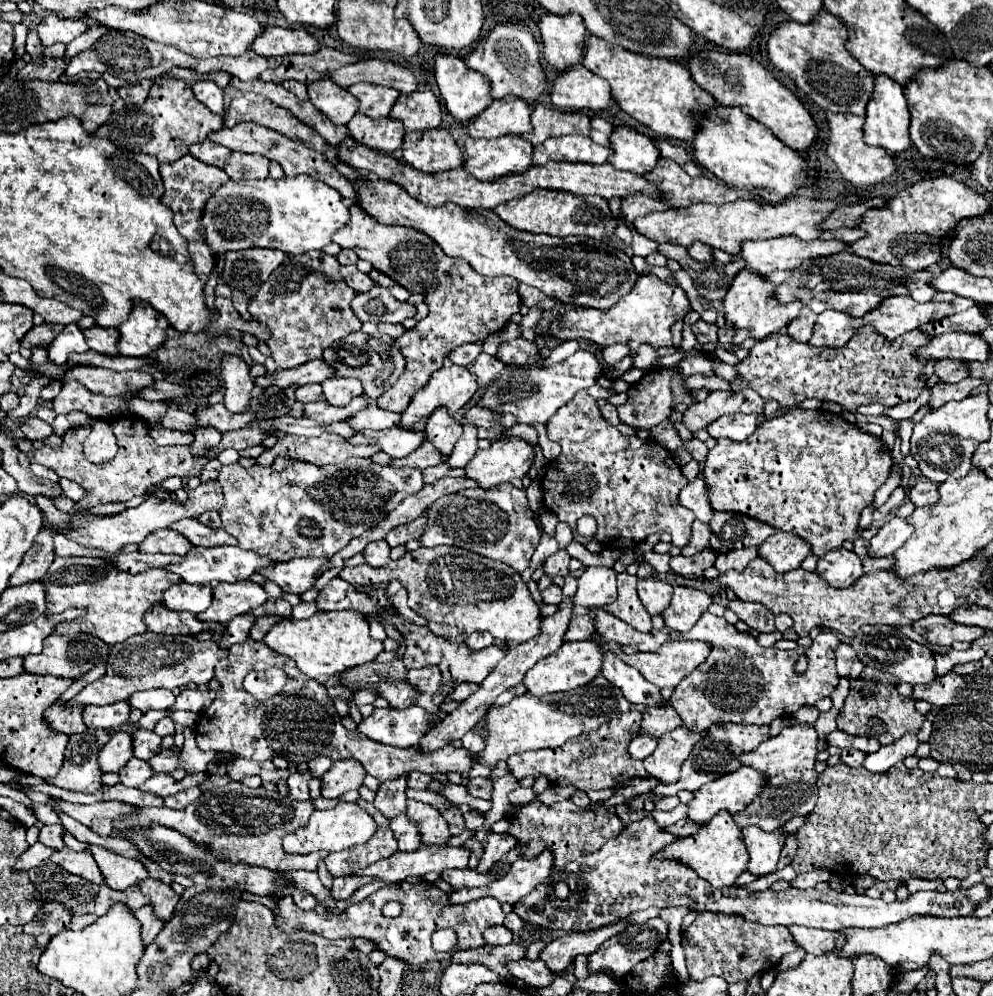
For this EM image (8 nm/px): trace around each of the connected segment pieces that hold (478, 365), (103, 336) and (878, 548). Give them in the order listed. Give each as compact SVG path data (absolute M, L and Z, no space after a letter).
M480 354L474 364L466 366L472 374L476 374L476 382L478 386L486 386L488 382L492 382L492 378L496 378L504 368L506 364L502 364L496 356L488 356L488 354Z
M88 328L84 330L84 336L86 336L86 344L90 346L90 350L98 352L98 354L106 354L106 356L116 356L118 354L118 348L116 348L116 342L118 342L118 330L114 328Z
M892 518L888 520L878 534L870 540L868 546L868 556L872 558L882 558L882 556L892 556L912 534L912 526L904 518Z

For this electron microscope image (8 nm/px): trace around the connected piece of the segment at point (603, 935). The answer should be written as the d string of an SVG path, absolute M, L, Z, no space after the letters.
M620 920L616 924L604 926L600 930L590 930L590 932L576 932L576 934L566 934L562 938L552 940L542 952L540 952L540 960L544 960L544 964L548 964L548 968L552 968L552 972L560 972L564 970L568 964L572 964L572 960L578 954L592 954L604 940L620 934L626 930L626 922Z

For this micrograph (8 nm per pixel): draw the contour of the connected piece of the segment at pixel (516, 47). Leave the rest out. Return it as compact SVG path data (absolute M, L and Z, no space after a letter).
M500 24L486 40L480 40L472 54L466 58L466 66L484 74L490 80L492 98L504 98L508 94L522 100L538 98L546 88L546 74L540 66L540 46L532 32L522 24Z

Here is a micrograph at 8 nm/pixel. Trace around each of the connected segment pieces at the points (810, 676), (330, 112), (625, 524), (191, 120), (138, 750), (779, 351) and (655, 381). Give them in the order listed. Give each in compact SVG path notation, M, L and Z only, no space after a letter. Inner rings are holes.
M592 608L592 612L596 614L596 632L622 646L632 644L638 650L658 650L664 642L672 640L702 640L712 644L712 652L708 654L704 664L700 664L698 674L684 678L670 698L672 708L682 718L682 724L686 728L692 728L692 732L706 732L710 724L716 722L768 726L776 718L792 716L798 708L830 696L840 680L836 674L834 658L840 640L834 632L820 632L808 650L778 650L762 648L752 636L742 640L742 632L726 624L724 618L712 616L708 612L686 634L678 634L666 626L642 634L630 624L624 624L624 620L604 612L602 608ZM802 652L808 656L808 672L798 676L794 672L794 664Z
M316 80L308 84L310 102L332 120L332 124L348 124L358 110L358 100L348 90L330 80Z
M586 390L578 392L570 404L560 408L552 420L546 424L548 438L558 442L562 446L562 452L556 460L552 460L546 466L546 474L542 476L542 490L544 490L544 506L556 514L560 522L566 522L574 534L574 542L588 544L590 538L580 536L576 530L576 520L584 514L590 514L598 522L596 540L606 546L616 546L628 550L630 544L642 542L650 534L668 532L672 536L672 544L678 548L684 548L688 544L690 536L690 524L696 520L688 508L682 508L678 504L678 492L688 484L688 480L682 476L680 466L674 462L674 456L658 446L652 440L642 440L638 436L622 436L614 426L610 426L598 410L598 402L588 396Z
M162 76L154 80L144 104L124 106L124 110L114 112L92 136L112 140L112 144L136 154L154 156L158 162L174 162L188 154L190 144L206 140L210 132L220 130L222 126L222 116L212 114L202 102L198 102L192 94L192 88L184 80Z
M136 730L130 736L132 736L132 752L140 760L148 760L160 750L162 738L150 730Z
M870 326L858 330L852 340L838 350L810 348L810 344L794 342L786 334L772 334L756 342L748 356L736 364L740 380L730 382L732 392L752 388L764 400L776 400L782 408L794 408L804 398L816 398L820 402L836 402L842 408L856 412L858 406L880 402L896 406L906 400L918 398L924 390L924 380L918 378L926 362L914 356L916 348L928 344L930 336L920 330L906 332L896 340L878 336Z
M656 368L644 374L642 380L630 386L628 400L620 406L620 422L632 428L650 430L656 424L664 422L672 414L672 388L670 388L670 368Z

